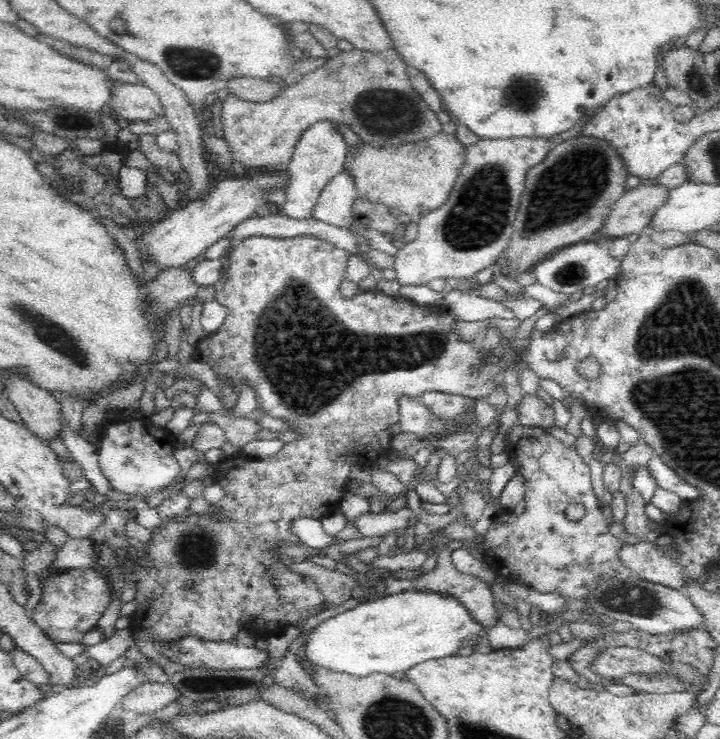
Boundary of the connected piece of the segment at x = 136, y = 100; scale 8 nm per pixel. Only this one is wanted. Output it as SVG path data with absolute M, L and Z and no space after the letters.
M114 81L111 98L111 108L119 120L144 123L165 115L160 96L146 85Z

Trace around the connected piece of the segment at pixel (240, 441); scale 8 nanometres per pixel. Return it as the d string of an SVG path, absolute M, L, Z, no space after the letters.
M217 411L209 413L209 420L224 430L227 440L239 448L238 452L245 444L256 439L256 434L263 429L252 416L232 417Z

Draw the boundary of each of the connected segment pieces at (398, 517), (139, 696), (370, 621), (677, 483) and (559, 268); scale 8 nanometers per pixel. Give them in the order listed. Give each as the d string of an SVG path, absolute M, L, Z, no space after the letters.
M410 506L404 507L396 512L372 512L361 514L353 521L358 527L362 536L378 536L386 532L396 532L405 530L406 527L415 527L418 524L418 515L414 513Z
M146 681L134 687L121 701L123 708L138 714L151 714L170 702L178 701L182 697L180 690L170 681L166 683Z
M404 590L374 602L360 603L352 610L323 621L314 631L303 630L302 635L305 657L313 666L366 676L406 672L420 662L455 656L465 649L474 652L480 643L480 634L487 630L452 596Z
M657 454L652 456L646 465L658 487L674 492L684 502L693 501L701 495L695 486L680 478Z
M588 240L555 251L532 268L532 271L536 282L542 286L547 286L560 294L571 295L584 288L594 288L594 286L599 288L610 279L616 278L622 264L623 258L611 256L603 242Z

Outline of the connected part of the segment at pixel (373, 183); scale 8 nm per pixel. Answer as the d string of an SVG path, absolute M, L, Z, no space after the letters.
M443 131L432 138L392 148L371 146L360 141L356 150L349 149L345 170L354 177L358 197L398 208L408 214L412 222L418 223L423 216L448 200L464 168L466 150L468 148L455 135Z

